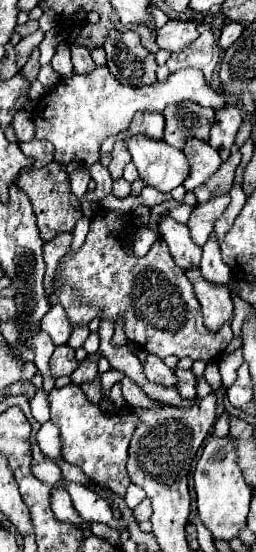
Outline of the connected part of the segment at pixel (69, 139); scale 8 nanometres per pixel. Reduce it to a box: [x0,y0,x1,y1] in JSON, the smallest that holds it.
[33,66,227,166]

